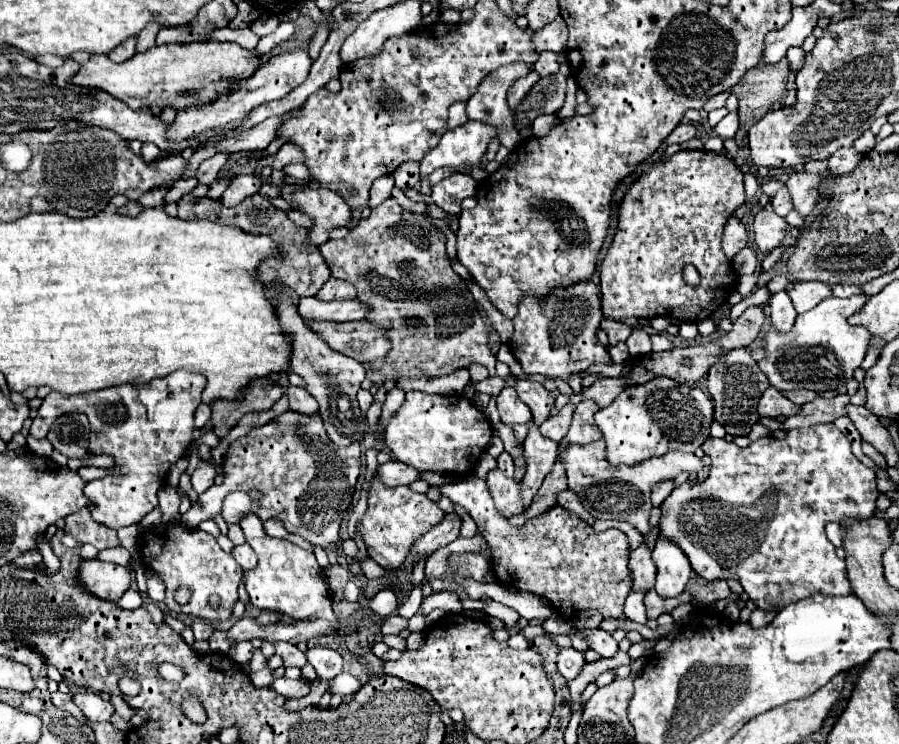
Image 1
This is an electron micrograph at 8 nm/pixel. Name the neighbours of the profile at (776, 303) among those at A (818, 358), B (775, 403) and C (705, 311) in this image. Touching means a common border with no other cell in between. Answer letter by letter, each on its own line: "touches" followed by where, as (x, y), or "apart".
A: touches (782, 330)
B: apart
C: apart

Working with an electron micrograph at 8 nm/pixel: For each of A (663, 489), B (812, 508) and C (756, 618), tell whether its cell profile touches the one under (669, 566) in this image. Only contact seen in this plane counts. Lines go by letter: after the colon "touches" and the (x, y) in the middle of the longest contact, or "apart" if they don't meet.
A: apart
B: touches (680, 549)
C: apart

